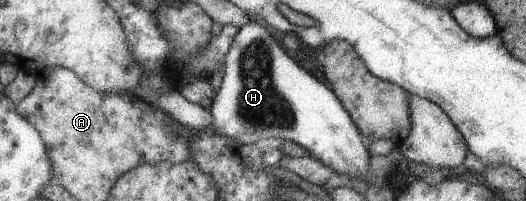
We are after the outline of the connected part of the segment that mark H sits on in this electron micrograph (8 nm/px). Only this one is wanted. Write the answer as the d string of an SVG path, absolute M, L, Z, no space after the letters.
M251 19L239 27L223 61L223 76L219 88L216 89L213 96L210 109L212 117L210 128L216 134L220 134L221 137L229 137L232 144L234 141L237 141L237 144L255 144L259 139L279 137L279 139L303 147L319 163L332 168L338 175L365 181L365 177L353 177L353 175L367 173L369 155L361 143L361 135L355 127L355 122L351 121L347 115L348 110L341 107L339 98L333 95L333 91L325 83L317 81L311 73L307 73L303 67L299 67L289 55L285 55L283 47L277 45L275 39L259 23L253 23L253 19Z

